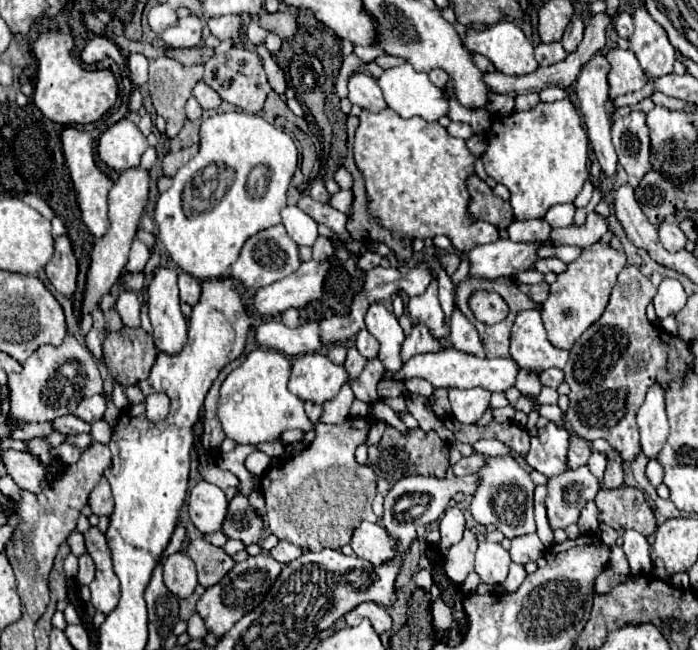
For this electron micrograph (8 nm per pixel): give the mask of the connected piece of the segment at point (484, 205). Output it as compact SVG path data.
M469 175L465 183L471 195L471 205L469 205L471 215L485 219L499 229L507 229L515 221L511 205L495 197L485 181L481 181L477 175Z

